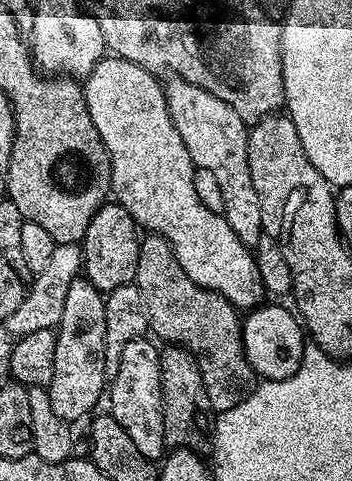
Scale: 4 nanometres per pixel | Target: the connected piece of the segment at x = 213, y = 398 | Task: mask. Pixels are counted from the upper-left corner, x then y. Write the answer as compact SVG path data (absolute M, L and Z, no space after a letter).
M147 233L139 241L136 285L144 296L153 337L163 338L166 344L186 347L198 361L210 410L221 412L243 402L255 388L256 375L246 359L242 343L243 319L236 307L214 290L196 285L188 272L180 268L174 250L159 234Z

